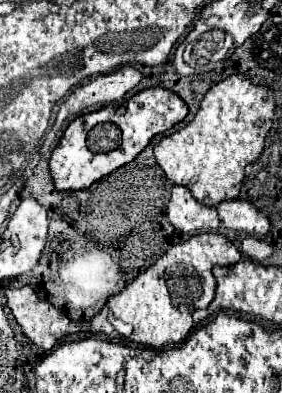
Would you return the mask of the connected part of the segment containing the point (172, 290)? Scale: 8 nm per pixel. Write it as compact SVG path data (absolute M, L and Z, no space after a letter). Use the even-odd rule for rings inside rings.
M200 233L184 243L172 245L152 267L142 271L130 285L110 297L102 311L92 319L92 323L86 323L86 331L112 337L112 325L106 319L108 311L112 311L118 319L134 327L132 341L140 345L158 349L182 343L194 327L192 313L202 305L206 307L214 299L216 283L212 277L212 267L230 267L240 259L242 255L238 249L220 233Z

